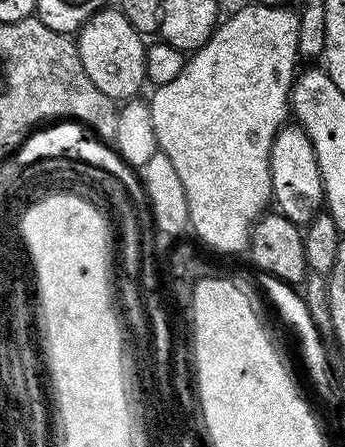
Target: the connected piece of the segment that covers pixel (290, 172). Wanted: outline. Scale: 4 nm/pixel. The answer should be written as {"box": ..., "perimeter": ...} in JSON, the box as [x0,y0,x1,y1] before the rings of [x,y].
{"box":[271,123,324,227],"perimeter":[[[288,123],[273,139],[271,148],[271,195],[278,212],[293,224],[306,227],[315,214],[324,208],[321,167],[317,167],[317,155],[309,135],[298,123]]]}

